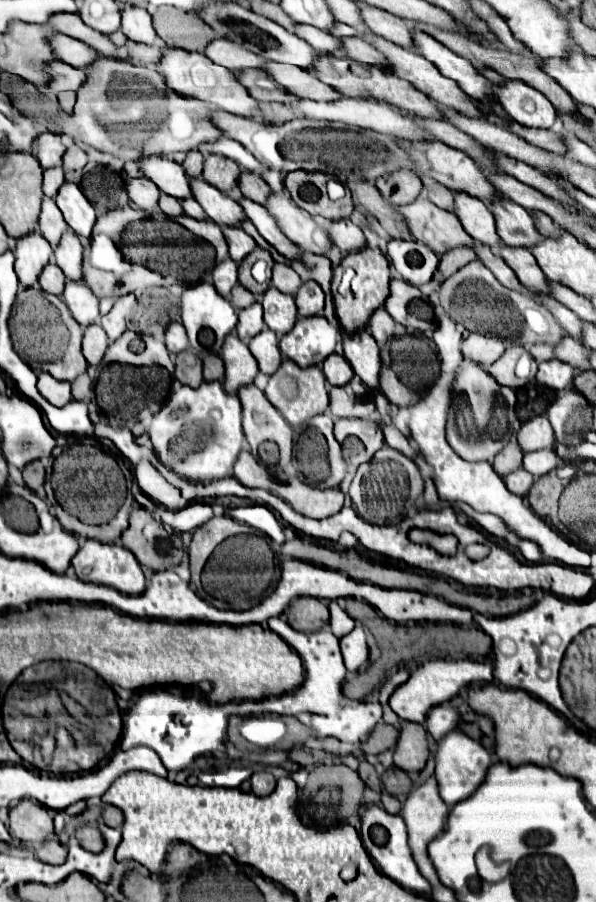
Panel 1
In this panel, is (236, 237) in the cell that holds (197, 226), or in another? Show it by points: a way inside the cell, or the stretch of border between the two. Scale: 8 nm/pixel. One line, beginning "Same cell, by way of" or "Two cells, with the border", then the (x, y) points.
Two cells, with the border (221, 225), (224, 238), (226, 239), (229, 248), (229, 257)

